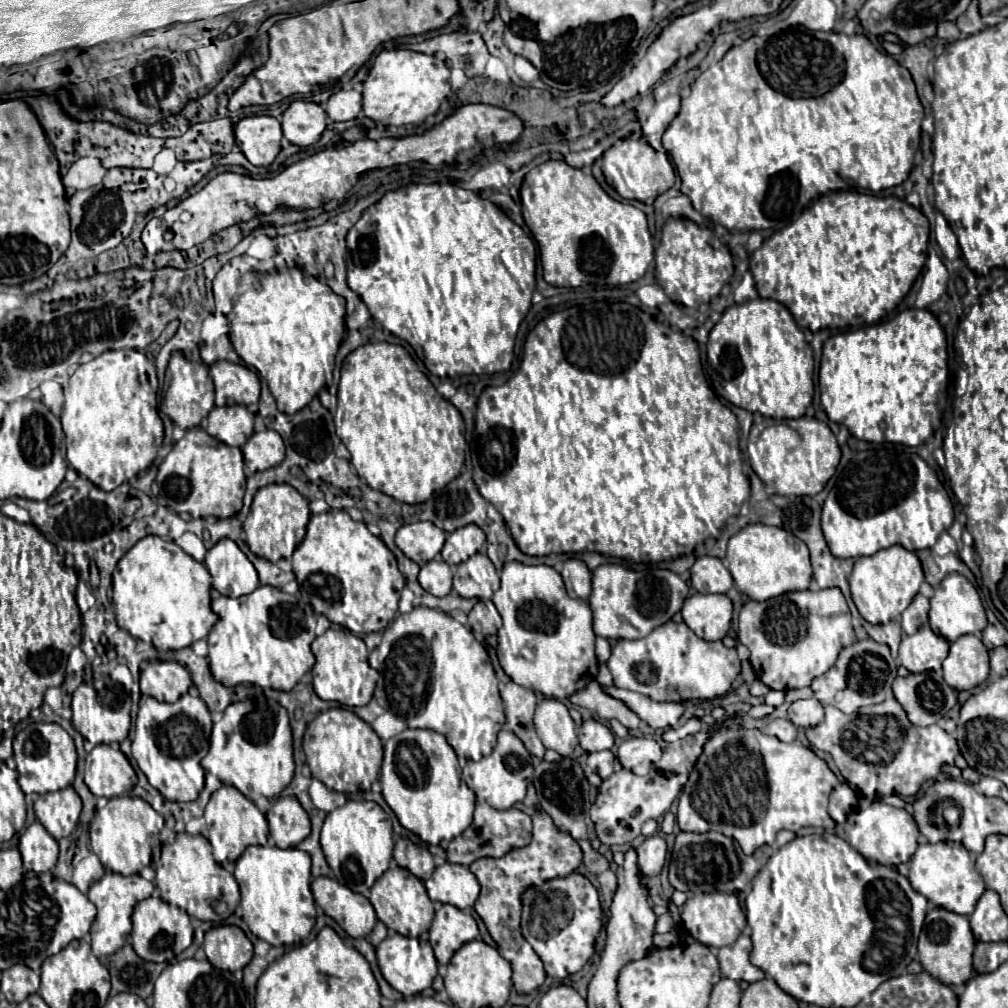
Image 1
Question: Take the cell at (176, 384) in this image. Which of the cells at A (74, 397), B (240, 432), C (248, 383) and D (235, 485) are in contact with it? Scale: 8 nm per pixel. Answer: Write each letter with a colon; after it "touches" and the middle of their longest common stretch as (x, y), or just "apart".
A: touches (159, 406)
B: touches (208, 413)
C: touches (213, 386)
D: touches (194, 427)

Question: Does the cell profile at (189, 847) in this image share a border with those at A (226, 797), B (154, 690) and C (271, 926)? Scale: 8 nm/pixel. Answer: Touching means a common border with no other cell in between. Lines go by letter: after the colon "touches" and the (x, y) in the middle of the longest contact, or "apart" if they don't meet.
A: touches (212, 855)
B: apart
C: touches (239, 890)

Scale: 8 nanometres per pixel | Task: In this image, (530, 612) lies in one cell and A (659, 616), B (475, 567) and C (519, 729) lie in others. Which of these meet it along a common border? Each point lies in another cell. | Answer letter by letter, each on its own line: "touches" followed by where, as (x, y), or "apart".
A: touches (592, 618)
B: touches (499, 587)
C: touches (525, 687)

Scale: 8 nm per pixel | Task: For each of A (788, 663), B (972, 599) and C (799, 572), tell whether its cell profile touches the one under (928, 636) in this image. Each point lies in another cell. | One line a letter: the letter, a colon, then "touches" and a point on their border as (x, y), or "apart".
A: apart
B: touches (938, 634)
C: apart

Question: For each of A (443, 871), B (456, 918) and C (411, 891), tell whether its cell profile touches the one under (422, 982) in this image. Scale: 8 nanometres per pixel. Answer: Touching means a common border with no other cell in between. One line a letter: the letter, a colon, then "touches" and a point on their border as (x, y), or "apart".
A: apart
B: touches (433, 951)
C: touches (405, 935)

